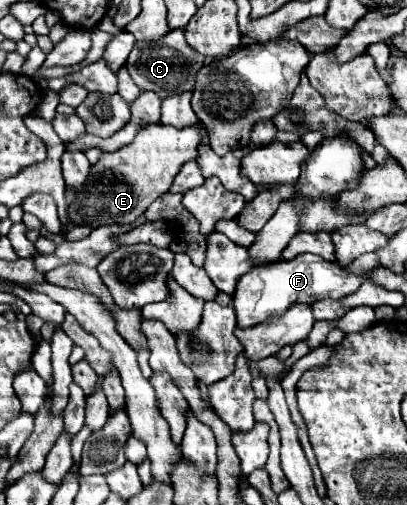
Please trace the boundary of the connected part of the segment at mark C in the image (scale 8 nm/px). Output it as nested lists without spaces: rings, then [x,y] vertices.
[[[172,29],[168,31],[164,37],[156,39],[156,41],[136,41],[126,69],[130,73],[130,77],[134,79],[134,83],[142,89],[142,91],[154,91],[160,97],[168,97],[170,93],[186,93],[194,89],[194,79],[198,69],[204,65],[206,57],[196,53],[184,37],[182,29]]]

